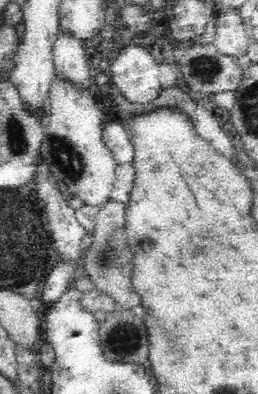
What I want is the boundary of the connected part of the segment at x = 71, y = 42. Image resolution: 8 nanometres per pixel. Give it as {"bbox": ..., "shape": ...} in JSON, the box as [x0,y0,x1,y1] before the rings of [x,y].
{"bbox":[53,31,94,85],"shape":[[[60,31],[53,46],[53,64],[55,74],[74,83],[90,85],[94,79],[90,76],[90,51],[84,47],[84,41],[72,36],[70,32]]]}

